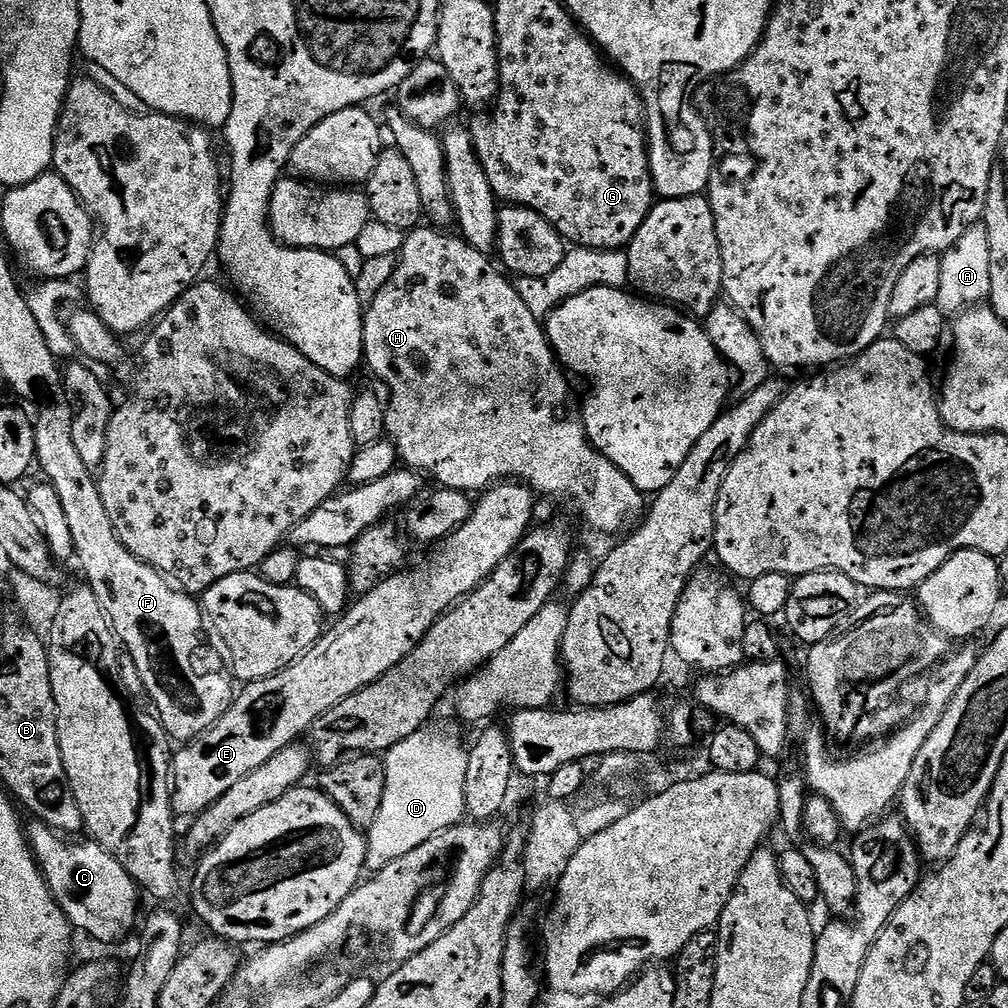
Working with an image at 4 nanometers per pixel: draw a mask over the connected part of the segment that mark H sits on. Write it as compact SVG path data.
M417 226L405 235L404 245L400 247L393 276L386 282L386 286L382 287L372 304L367 305L364 314L366 368L369 368L388 387L384 410L384 431L387 439L391 440L392 445L396 447L397 457L409 469L415 470L425 477L433 476L440 488L452 488L454 491L467 494L480 494L494 484L519 482L527 484L533 493L540 495L541 492L544 496L561 496L562 499L576 504L577 510L584 515L585 522L596 532L627 533L633 526L639 525L645 515L645 493L640 492L638 486L634 486L634 482L630 482L630 478L626 478L626 474L622 474L622 470L618 470L618 466L614 466L614 462L610 462L589 444L588 436L584 433L583 423L572 424L567 410L564 409L564 403L568 400L567 378L569 379L569 377L562 371L556 351L552 349L552 343L548 341L545 325L540 318L530 312L529 307L518 294L515 283L497 267L494 260L494 265L492 265L491 259L493 260L493 257L489 253L474 250L474 246L470 246L459 235L451 236L448 230L441 230L436 226Z

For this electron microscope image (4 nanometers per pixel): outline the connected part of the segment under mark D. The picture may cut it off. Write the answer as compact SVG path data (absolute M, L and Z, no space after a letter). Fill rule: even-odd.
M425 727L410 738L398 742L383 757L386 770L386 794L382 794L382 810L367 829L368 868L381 872L394 858L410 854L414 846L422 846L426 838L434 838L442 830L465 819L464 787L468 748L460 745L460 736L448 728Z

